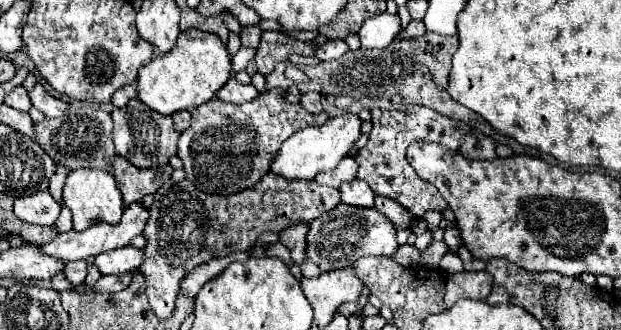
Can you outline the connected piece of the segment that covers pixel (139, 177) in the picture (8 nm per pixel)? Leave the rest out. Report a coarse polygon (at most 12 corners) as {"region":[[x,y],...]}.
{"region":[[121,156],[113,176],[125,206],[171,178],[171,164],[137,168]]}

